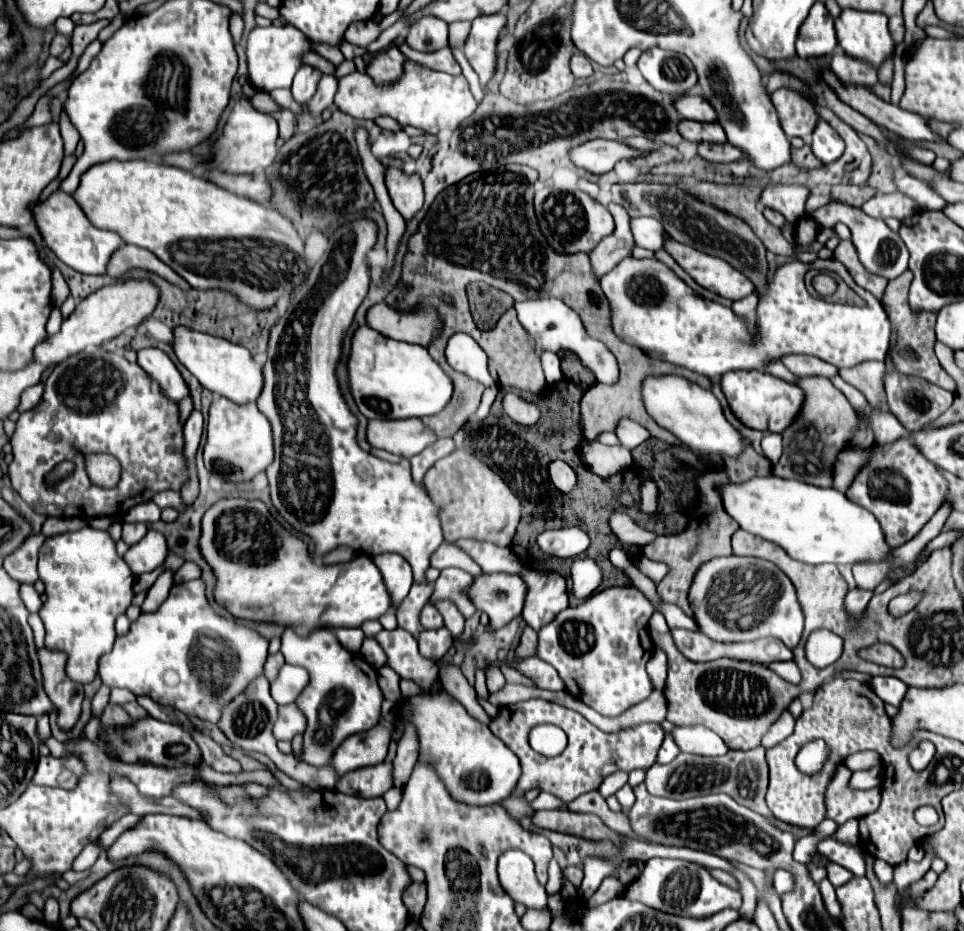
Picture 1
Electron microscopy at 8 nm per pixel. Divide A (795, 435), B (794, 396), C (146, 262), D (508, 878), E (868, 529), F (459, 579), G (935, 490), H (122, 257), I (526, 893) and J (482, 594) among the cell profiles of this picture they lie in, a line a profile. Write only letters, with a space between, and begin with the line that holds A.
A
B
C H
D I
E
F
G
J

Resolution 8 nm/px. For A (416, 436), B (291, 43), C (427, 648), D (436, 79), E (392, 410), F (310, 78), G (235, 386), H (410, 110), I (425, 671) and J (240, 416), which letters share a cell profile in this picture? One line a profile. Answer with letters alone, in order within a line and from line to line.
A
B
C
D H
E
F
G
I
J

